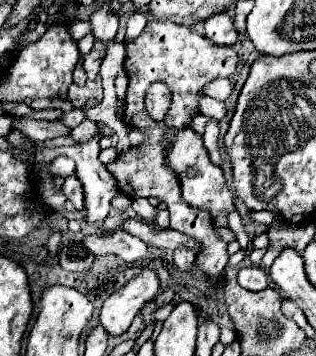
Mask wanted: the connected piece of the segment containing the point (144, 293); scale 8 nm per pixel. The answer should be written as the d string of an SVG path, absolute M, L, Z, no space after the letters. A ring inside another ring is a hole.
M145 267L141 273L131 277L121 289L107 297L101 307L99 321L109 335L121 335L129 329L135 315L141 307L157 297L159 293L159 275L155 269Z

